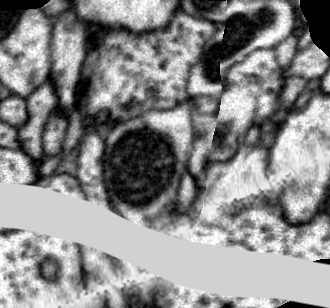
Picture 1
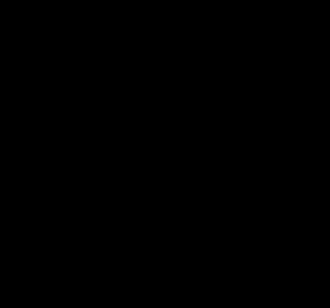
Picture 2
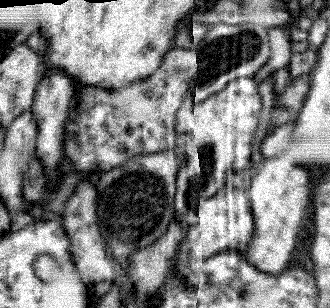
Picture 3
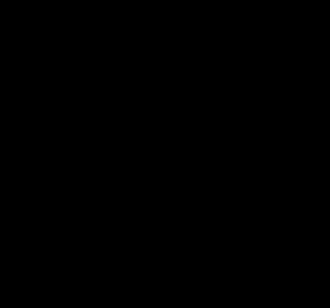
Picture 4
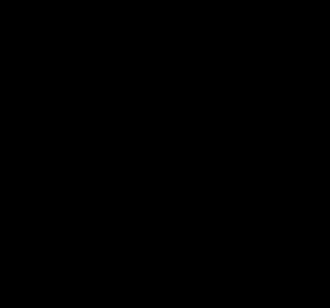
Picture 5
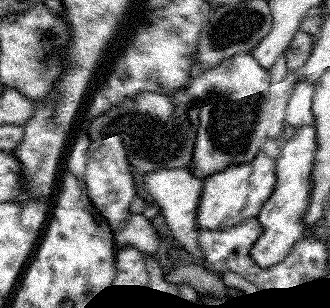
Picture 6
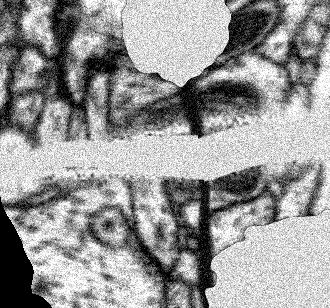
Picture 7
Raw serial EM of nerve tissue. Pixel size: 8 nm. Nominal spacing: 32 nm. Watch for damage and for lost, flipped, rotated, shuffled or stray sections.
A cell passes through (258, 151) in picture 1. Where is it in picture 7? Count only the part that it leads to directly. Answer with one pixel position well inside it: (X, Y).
(232, 232)

